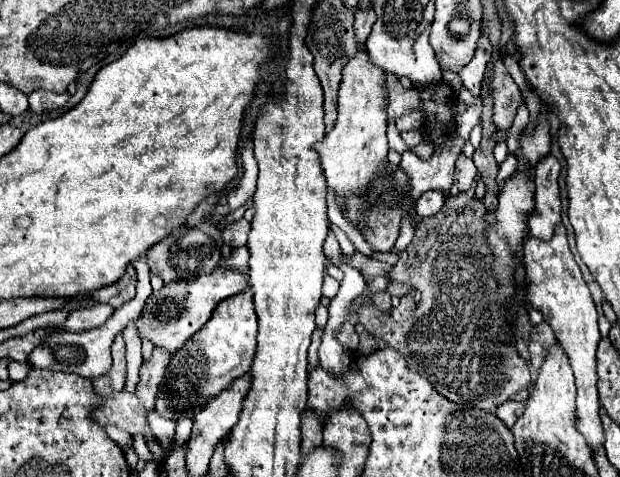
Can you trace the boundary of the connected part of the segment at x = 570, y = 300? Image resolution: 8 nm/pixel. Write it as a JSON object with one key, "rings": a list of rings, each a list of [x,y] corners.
{"rings":[[[556,227],[556,233],[550,241],[526,239],[524,241],[524,267],[526,267],[526,301],[530,307],[538,309],[548,325],[554,329],[558,343],[568,353],[570,365],[576,375],[578,399],[576,399],[576,429],[586,439],[592,453],[604,447],[604,431],[600,421],[600,401],[598,401],[598,373],[596,373],[596,349],[600,343],[598,333],[598,313],[592,301],[592,295],[582,279],[580,267],[574,261],[574,255],[566,241],[566,229]]]}

